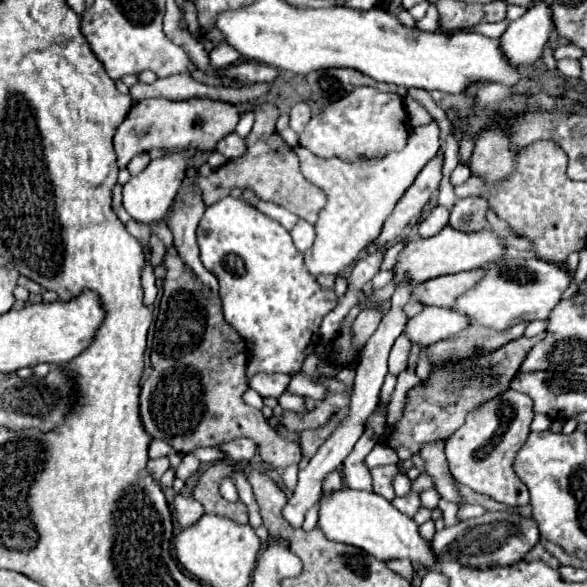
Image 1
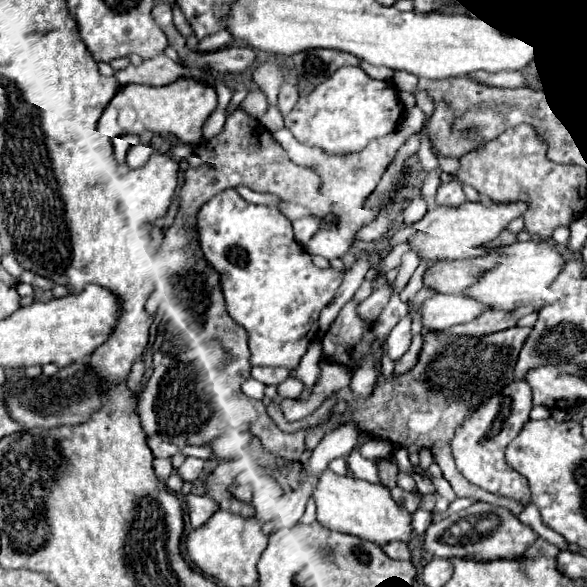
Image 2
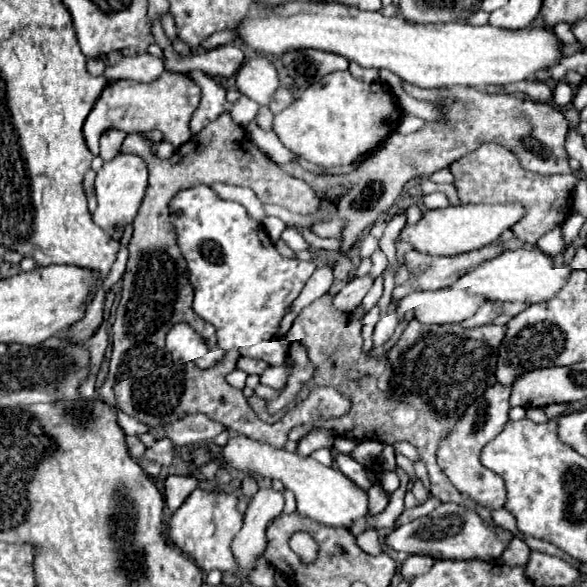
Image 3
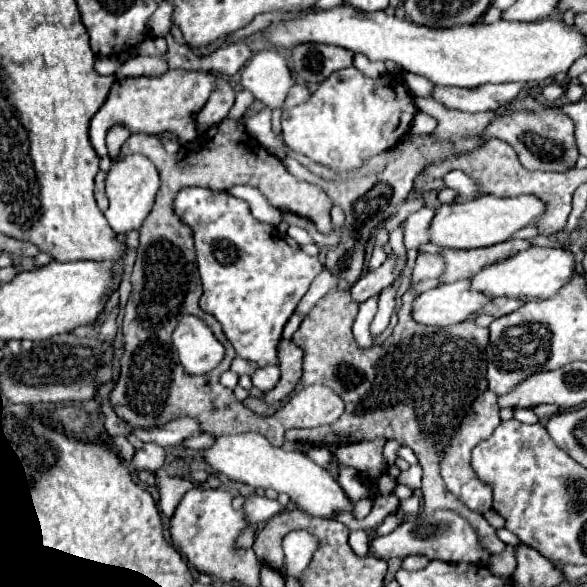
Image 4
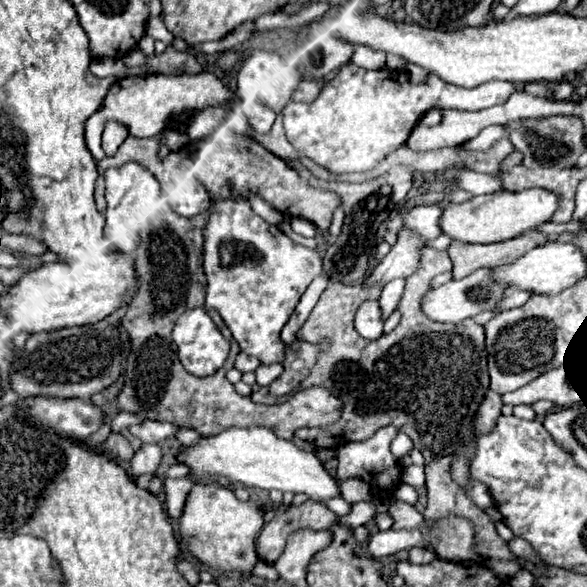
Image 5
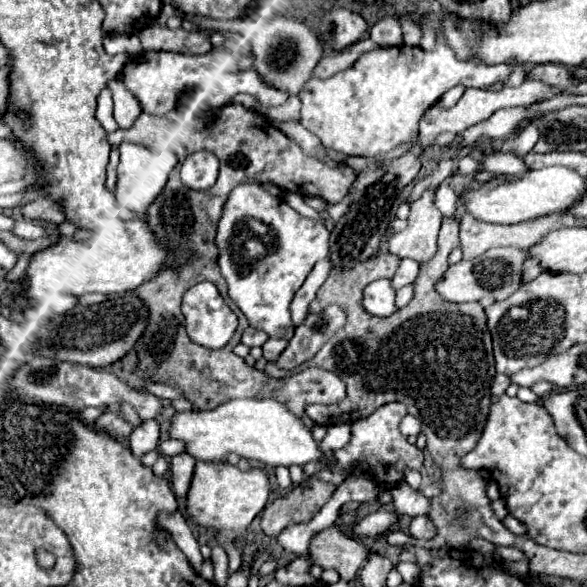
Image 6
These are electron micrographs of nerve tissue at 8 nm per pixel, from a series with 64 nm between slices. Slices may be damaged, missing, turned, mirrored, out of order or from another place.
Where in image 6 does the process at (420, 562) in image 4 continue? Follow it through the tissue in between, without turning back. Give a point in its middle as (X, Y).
(422, 528)

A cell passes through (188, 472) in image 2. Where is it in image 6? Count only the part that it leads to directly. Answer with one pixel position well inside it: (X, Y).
(145, 438)

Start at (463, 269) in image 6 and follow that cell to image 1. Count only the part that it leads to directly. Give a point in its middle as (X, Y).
(435, 324)

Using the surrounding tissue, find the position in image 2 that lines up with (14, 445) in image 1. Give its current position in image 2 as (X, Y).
(19, 445)

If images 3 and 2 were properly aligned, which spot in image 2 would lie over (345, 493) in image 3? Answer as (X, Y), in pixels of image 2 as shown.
(367, 498)

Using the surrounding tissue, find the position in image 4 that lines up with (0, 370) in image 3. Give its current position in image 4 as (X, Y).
(9, 368)

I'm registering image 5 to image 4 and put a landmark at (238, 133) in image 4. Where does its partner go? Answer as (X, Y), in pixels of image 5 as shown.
(240, 130)

